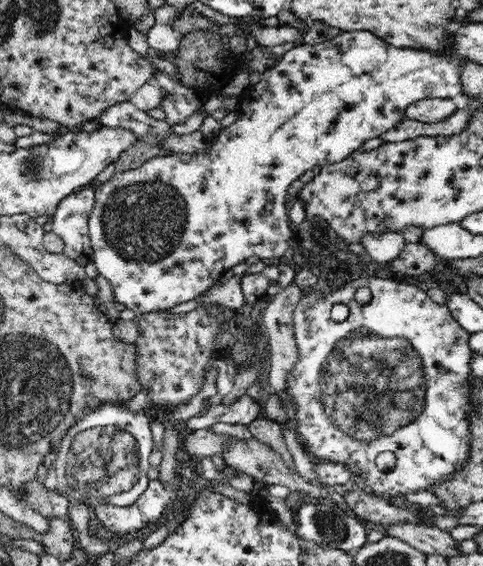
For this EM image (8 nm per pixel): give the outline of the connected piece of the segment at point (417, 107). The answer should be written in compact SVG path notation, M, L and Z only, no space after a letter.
M428 98L408 105L404 114L410 119L422 121L422 124L436 124L448 119L452 113L459 111L452 99Z

